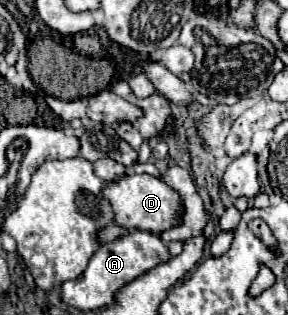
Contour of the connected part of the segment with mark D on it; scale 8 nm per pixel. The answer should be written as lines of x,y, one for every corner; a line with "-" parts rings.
124,174
118,180
106,182
102,188
102,198
106,198
114,212
114,224
122,228
136,228
160,234
176,224
180,214
180,196
164,180
150,174

